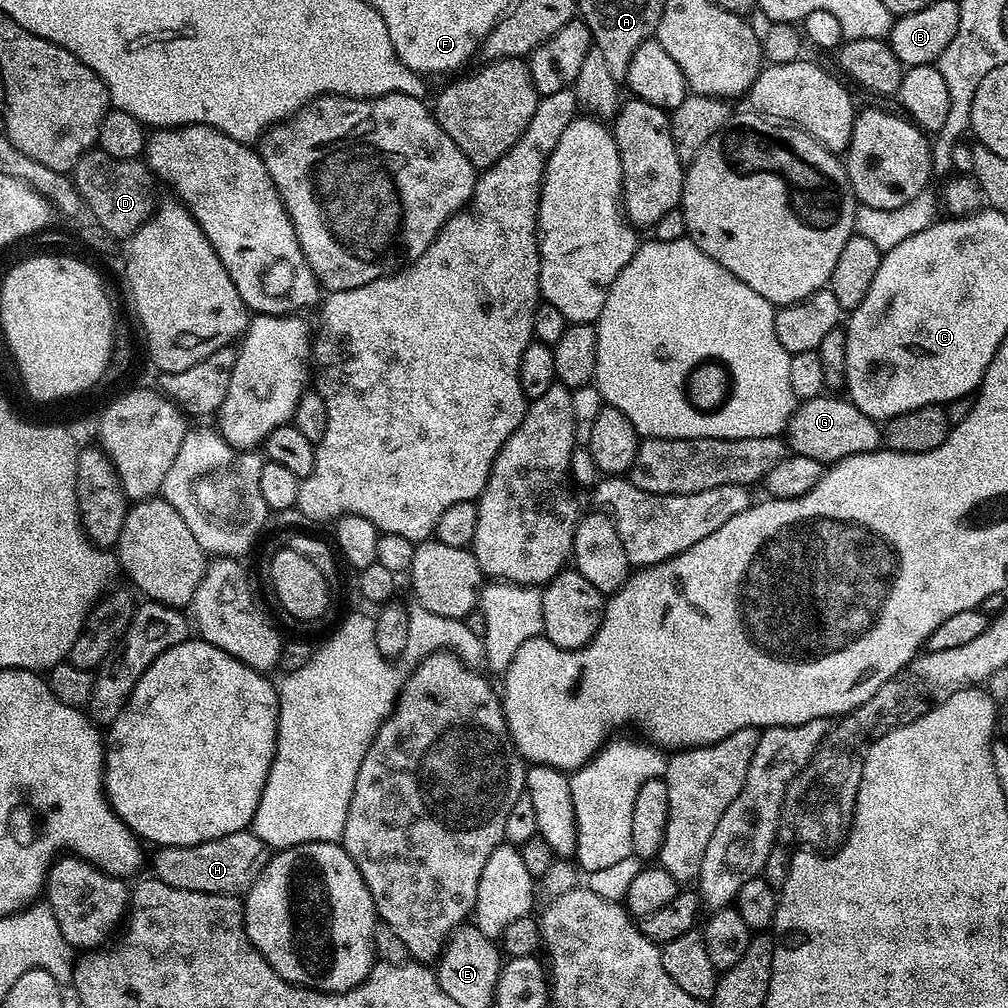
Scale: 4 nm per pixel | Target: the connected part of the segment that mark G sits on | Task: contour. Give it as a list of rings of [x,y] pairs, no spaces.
[[[825,394],[797,403],[786,429],[786,443],[795,455],[814,458],[820,464],[831,466],[848,456],[875,452],[881,447],[881,425],[875,419],[872,421],[868,412],[858,410],[851,400],[839,400],[836,396],[839,395]]]

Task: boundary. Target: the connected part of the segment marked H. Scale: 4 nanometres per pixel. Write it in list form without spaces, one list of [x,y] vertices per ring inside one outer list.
[[[245,830],[214,838],[210,842],[198,842],[194,846],[160,846],[151,853],[151,875],[174,886],[178,890],[190,890],[202,894],[240,896],[247,893],[270,859],[270,849],[255,832]]]

